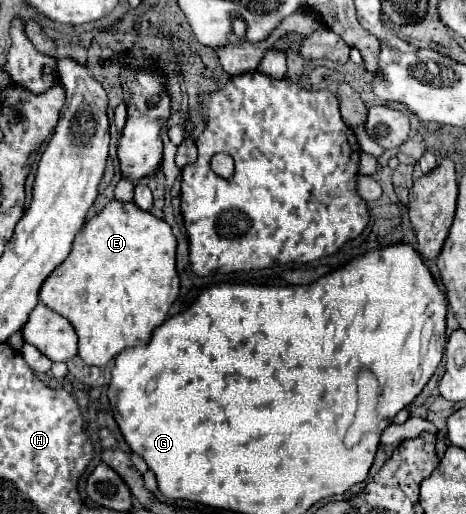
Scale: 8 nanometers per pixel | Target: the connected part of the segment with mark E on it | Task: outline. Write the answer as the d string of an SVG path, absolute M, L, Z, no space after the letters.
M112 200L100 214L84 224L68 258L42 284L40 300L46 306L38 304L30 312L30 318L22 328L22 336L52 362L68 362L78 354L86 364L106 366L122 350L146 344L152 338L154 328L166 320L178 294L180 278L176 272L176 238L172 228L150 212L136 208L134 202Z

